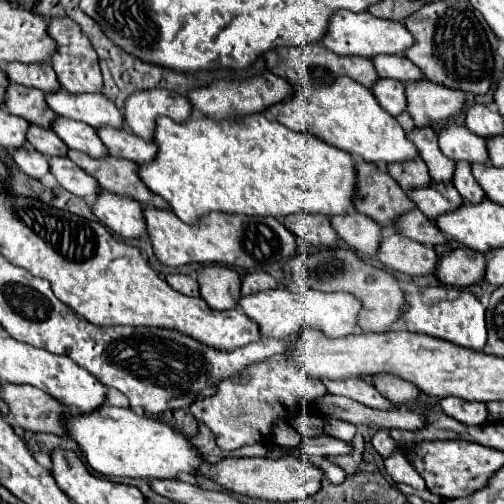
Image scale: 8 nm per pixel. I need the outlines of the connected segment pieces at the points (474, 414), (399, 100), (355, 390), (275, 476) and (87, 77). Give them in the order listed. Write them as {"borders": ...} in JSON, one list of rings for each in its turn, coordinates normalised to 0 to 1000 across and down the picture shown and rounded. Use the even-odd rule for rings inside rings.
{"borders":[[[[879,788],[879,792],[871,792],[871,804],[891,827],[899,827],[923,843],[958,843],[966,835],[962,800],[919,796],[911,788]]],[[[752,157],[736,173],[748,204],[776,228],[792,228],[804,220],[808,196],[804,196],[804,169],[784,157]]],[[[692,748],[692,752],[637,752],[641,764],[649,768],[649,780],[657,784],[681,784],[692,792],[704,792],[720,804],[744,808],[744,812],[772,812],[780,808],[732,756],[712,752],[712,748]]],[[[565,903],[554,911],[538,907],[494,907],[494,911],[442,911],[431,923],[419,923],[419,931],[431,942],[431,958],[450,966],[462,978],[490,982],[502,990],[522,990],[538,998],[573,998],[593,994],[625,982],[637,970],[641,935],[621,923],[613,911],[593,903]]],[[[105,34],[93,54],[93,65],[113,85],[113,97],[101,113],[101,129],[113,145],[121,173],[141,185],[200,185],[204,157],[200,157],[196,125],[192,125],[192,105],[188,105],[181,81],[161,62],[161,54],[141,34]]]]}

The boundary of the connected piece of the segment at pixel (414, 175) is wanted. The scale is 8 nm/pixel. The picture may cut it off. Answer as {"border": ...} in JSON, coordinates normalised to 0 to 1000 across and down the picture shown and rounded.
{"border":[[[823,312],[819,319],[800,319],[800,323],[776,323],[776,327],[768,327],[768,339],[804,379],[855,363],[847,327],[835,312]]]}

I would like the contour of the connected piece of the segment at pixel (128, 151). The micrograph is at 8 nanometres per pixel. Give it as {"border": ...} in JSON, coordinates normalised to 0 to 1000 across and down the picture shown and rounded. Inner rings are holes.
{"border":[[[192,252],[192,268],[220,308],[252,312],[256,319],[268,323],[292,323],[312,304],[312,288],[304,280],[288,280],[268,264],[260,264],[256,256]]]}

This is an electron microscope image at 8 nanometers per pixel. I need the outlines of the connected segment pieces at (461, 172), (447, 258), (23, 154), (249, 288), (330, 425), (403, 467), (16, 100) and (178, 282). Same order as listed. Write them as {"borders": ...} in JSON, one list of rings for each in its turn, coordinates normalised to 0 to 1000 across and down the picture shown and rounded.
{"borders":[[[[907,319],[903,323],[899,367],[911,379],[911,387],[931,403],[950,403],[962,391],[958,375],[950,375],[950,367],[946,367],[946,359],[935,343],[935,327],[927,319]]],[[[911,490],[899,498],[887,498],[871,510],[863,550],[879,565],[895,569],[927,569],[938,562],[950,562],[958,554],[962,534],[962,506],[950,498],[938,498],[931,490]]],[[[46,288],[46,292],[30,296],[30,300],[26,300],[26,315],[30,315],[30,323],[34,323],[54,347],[62,347],[62,351],[81,355],[85,347],[97,343],[93,315],[89,315],[77,300],[62,296],[62,288]]],[[[510,538],[510,542],[490,542],[482,550],[482,562],[478,562],[478,585],[498,585],[498,581],[514,581],[514,577],[530,577],[530,573],[546,573],[550,569],[550,558],[522,542],[522,538]]],[[[645,831],[645,859],[653,867],[677,871],[677,875],[696,875],[708,859],[708,847],[696,843],[696,839],[673,835],[673,831]]],[[[788,895],[788,899],[780,899],[776,907],[764,911],[764,935],[784,958],[808,958],[827,974],[843,970],[839,946],[815,927],[815,919],[804,907],[804,899],[796,899],[796,895]]],[[[18,165],[10,181],[6,216],[14,216],[22,228],[38,228],[54,236],[58,244],[73,244],[93,256],[101,252],[101,240],[109,236],[109,224],[97,216],[77,177],[58,177],[30,165]]],[[[363,542],[331,546],[331,562],[335,562],[347,577],[355,577],[355,581],[363,581],[363,585],[395,589],[395,565],[391,565],[391,558],[387,558],[383,550],[375,550],[375,546],[363,546]]]]}

